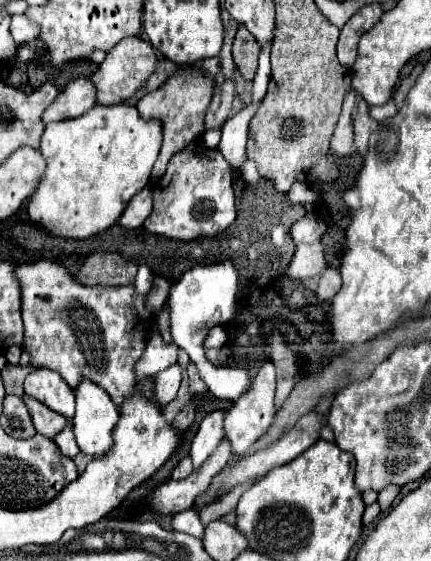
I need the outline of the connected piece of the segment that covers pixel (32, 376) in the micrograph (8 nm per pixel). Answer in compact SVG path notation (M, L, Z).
M50 368L32 370L24 380L24 394L36 398L62 416L72 418L74 414L74 390L64 382L58 372Z

